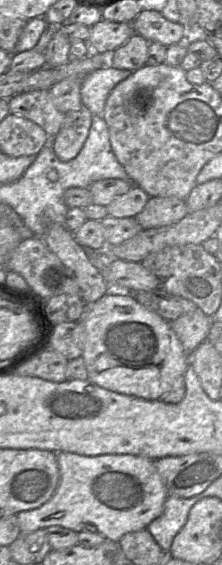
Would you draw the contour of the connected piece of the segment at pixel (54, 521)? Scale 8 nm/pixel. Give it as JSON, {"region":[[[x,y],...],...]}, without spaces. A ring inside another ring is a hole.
{"region":[[[69,452],[56,453],[56,458],[60,473],[58,487],[52,498],[42,506],[16,515],[21,534],[60,526],[76,533],[95,532],[106,540],[118,542],[127,533],[146,529],[162,514],[168,493],[156,470],[155,460],[134,455],[88,457]]]}

